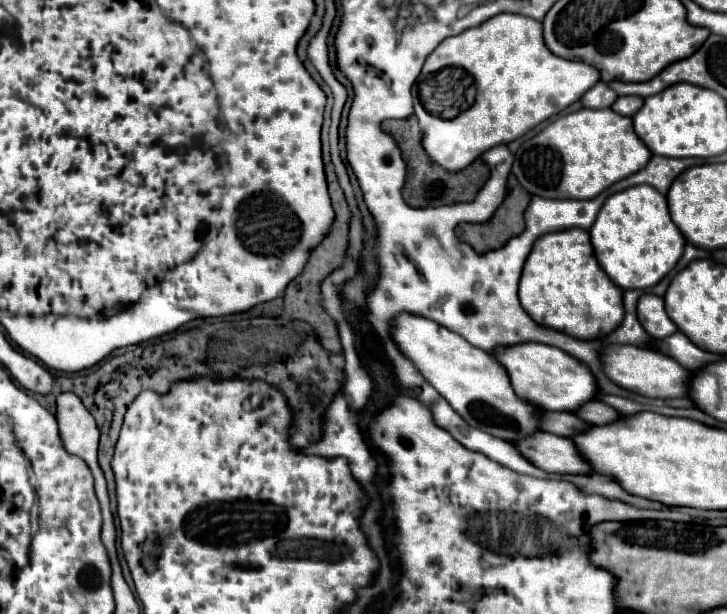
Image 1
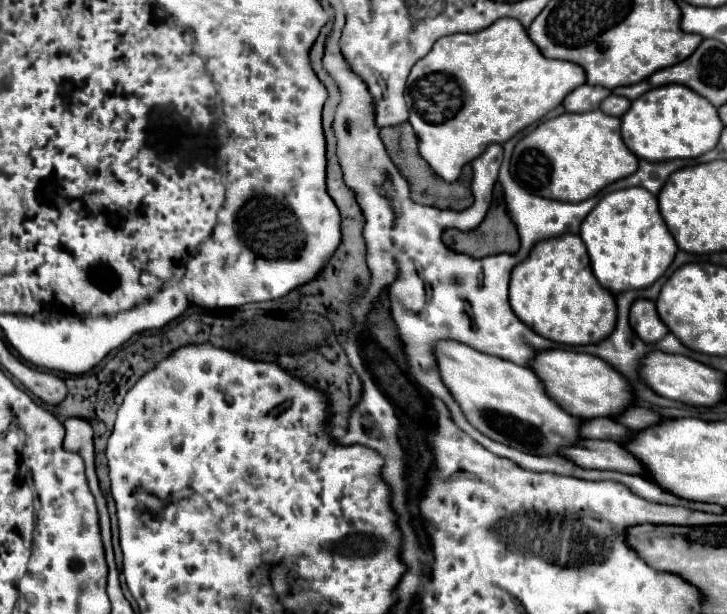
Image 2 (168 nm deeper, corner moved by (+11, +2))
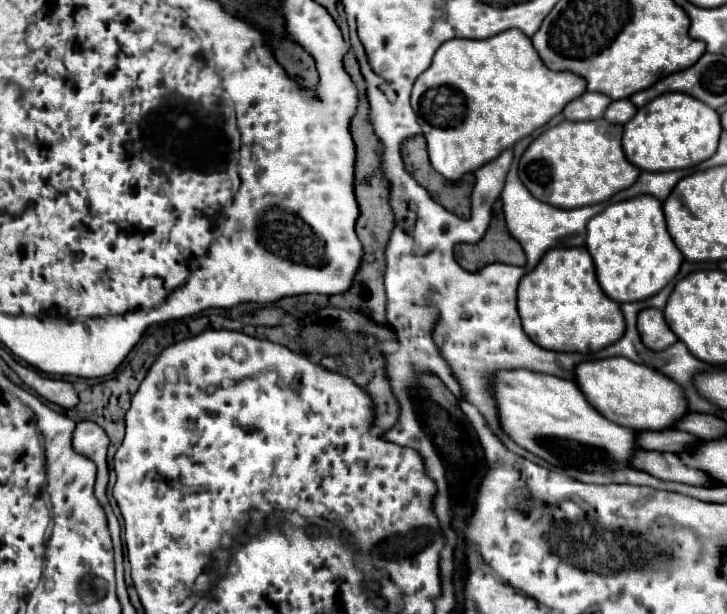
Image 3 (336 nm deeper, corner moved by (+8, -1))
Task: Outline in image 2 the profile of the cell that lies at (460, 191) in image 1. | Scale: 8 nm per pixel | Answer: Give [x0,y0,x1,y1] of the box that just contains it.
[380,124,472,210]

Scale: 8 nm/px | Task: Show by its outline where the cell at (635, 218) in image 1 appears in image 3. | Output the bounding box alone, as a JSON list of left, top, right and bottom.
[585,195,683,303]

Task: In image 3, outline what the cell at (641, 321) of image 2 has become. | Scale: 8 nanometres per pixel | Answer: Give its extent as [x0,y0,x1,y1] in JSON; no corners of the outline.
[637,309,677,351]

